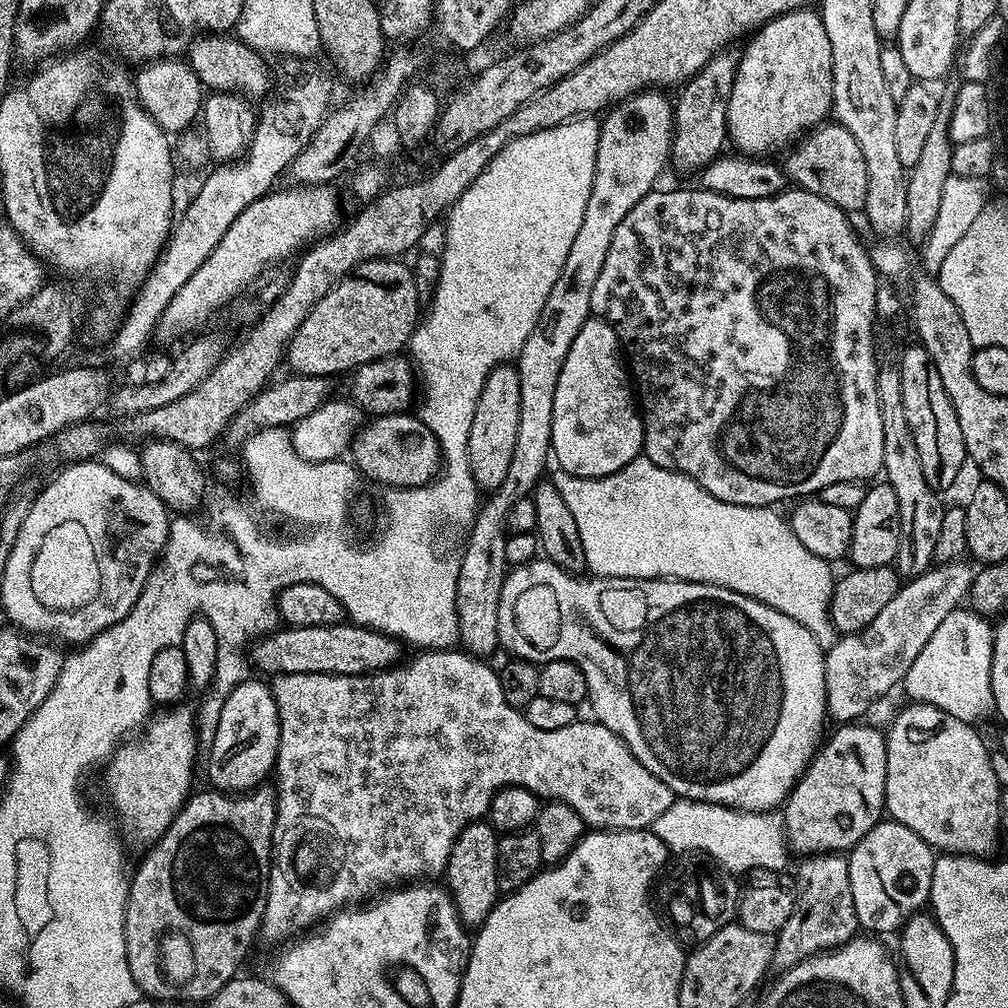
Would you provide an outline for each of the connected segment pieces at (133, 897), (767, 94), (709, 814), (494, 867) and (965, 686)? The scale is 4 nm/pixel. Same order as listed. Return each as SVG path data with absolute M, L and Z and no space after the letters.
M261 786L239 794L229 794L224 790L197 791L189 796L187 804L181 808L179 814L172 820L172 825L165 830L160 839L151 845L148 857L141 862L130 876L128 890L128 905L126 906L126 958L130 962L130 974L134 974L134 982L140 984L141 993L152 998L183 997L185 1001L204 1002L213 996L227 980L241 971L240 963L248 952L248 943L260 930L260 923L264 920L266 898L270 886L270 870L272 869L272 835L276 825L276 797L275 787Z
M812 10L783 12L751 33L749 42L740 52L736 77L728 91L728 122L726 136L744 154L768 154L771 148L783 149L801 134L817 127L832 112L832 55L826 26Z
M676 798L670 810L658 814L658 818L650 825L650 831L673 853L705 852L716 860L721 869L732 874L748 874L753 870L784 872L790 857L788 842L784 839L784 818L776 810L749 812L743 808L728 808L724 804L708 804L705 800Z
M483 819L474 820L464 827L462 834L458 834L454 850L450 850L447 876L446 887L456 903L460 921L466 926L483 924L502 892L498 870L498 833L491 823Z
M959 606L938 622L938 630L934 630L930 642L922 646L922 654L910 662L902 689L909 701L929 704L962 722L975 725L976 720L994 708L990 690L991 665L992 628L989 621L971 607Z

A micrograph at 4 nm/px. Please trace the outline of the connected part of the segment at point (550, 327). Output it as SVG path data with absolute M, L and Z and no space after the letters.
M641 90L633 95L624 97L623 100L611 105L603 113L602 119L599 121L600 133L598 134L598 148L597 148L597 161L594 162L594 170L596 173L593 176L593 188L590 190L589 202L586 205L586 210L582 219L582 226L578 229L578 234L575 235L574 242L571 243L570 252L566 257L566 262L562 265L562 272L558 276L558 280L554 282L553 289L550 290L549 297L546 298L546 304L542 308L541 317L538 318L537 325L534 330L530 331L530 336L526 338L525 344L522 346L518 355L518 371L520 373L520 409L518 410L518 438L514 438L514 454L510 458L510 466L506 470L506 478L502 478L502 486L491 489L487 493L488 501L481 503L476 509L476 518L472 522L472 527L467 529L466 539L462 544L462 551L460 554L460 569L458 570L458 594L456 595L456 609L458 610L458 624L460 626L460 639L459 643L471 655L477 658L488 658L492 651L497 651L500 639L498 638L498 602L502 598L502 586L504 585L504 577L510 571L510 565L506 558L506 542L508 541L509 533L506 531L508 528L508 515L514 506L514 502L518 502L518 498L523 496L531 496L532 491L536 489L536 485L540 483L544 473L544 467L547 466L548 460L550 464L550 453L552 451L552 427L554 426L554 398L558 390L558 374L562 374L562 362L566 362L566 354L570 350L570 342L574 342L574 338L578 334L578 330L582 330L582 326L590 318L592 312L592 295L594 294L594 282L598 282L598 274L602 270L602 262L606 262L606 254L610 250L610 242L614 238L614 230L618 230L618 226L622 222L622 218L626 218L626 214L635 206L638 201L657 187L656 179L660 176L660 171L664 168L664 163L669 163L670 153L672 150L672 113L674 111L674 104L671 99L667 100L663 96L663 91L660 90Z

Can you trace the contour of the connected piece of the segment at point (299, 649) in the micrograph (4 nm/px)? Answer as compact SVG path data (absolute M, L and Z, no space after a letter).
M341 622L330 626L280 626L267 633L263 638L255 641L256 649L250 652L251 659L267 674L279 674L282 672L338 672L361 676L365 672L377 672L385 668L391 668L401 659L401 641L394 636L388 636L377 628L366 628L363 624L355 622Z

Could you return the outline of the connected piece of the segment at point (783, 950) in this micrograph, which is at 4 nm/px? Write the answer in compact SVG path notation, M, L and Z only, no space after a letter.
M839 852L808 854L794 871L796 901L790 918L775 933L776 949L772 952L772 968L783 970L819 952L839 948L857 935L860 923L854 910L854 894L850 894L850 870L847 855Z

